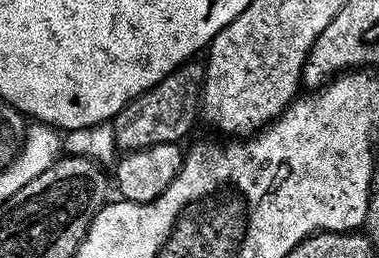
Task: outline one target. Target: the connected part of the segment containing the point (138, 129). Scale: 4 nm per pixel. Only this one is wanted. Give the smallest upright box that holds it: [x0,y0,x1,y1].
[112,61,205,152]

